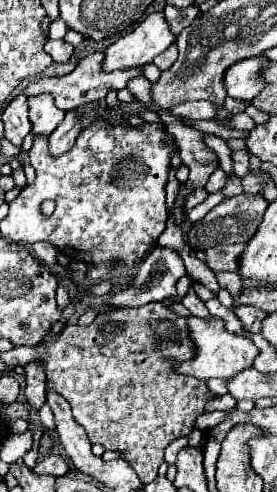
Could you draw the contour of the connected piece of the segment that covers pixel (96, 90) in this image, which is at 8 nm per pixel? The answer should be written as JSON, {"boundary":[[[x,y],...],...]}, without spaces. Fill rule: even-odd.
{"boundary":[[[93,53],[93,55],[87,55],[85,59],[79,61],[79,65],[75,67],[73,73],[69,75],[63,75],[63,77],[53,77],[53,79],[37,79],[33,83],[29,83],[29,87],[25,89],[25,95],[41,95],[41,93],[49,93],[55,97],[55,105],[59,105],[59,109],[63,111],[71,111],[71,109],[77,109],[77,107],[83,107],[83,105],[89,105],[89,103],[97,103],[97,101],[103,101],[107,97],[109,91],[121,91],[127,87],[127,83],[137,77],[137,75],[143,75],[143,67],[135,67],[135,69],[117,69],[117,71],[103,71],[101,63],[103,63],[103,57],[105,53]]]}

